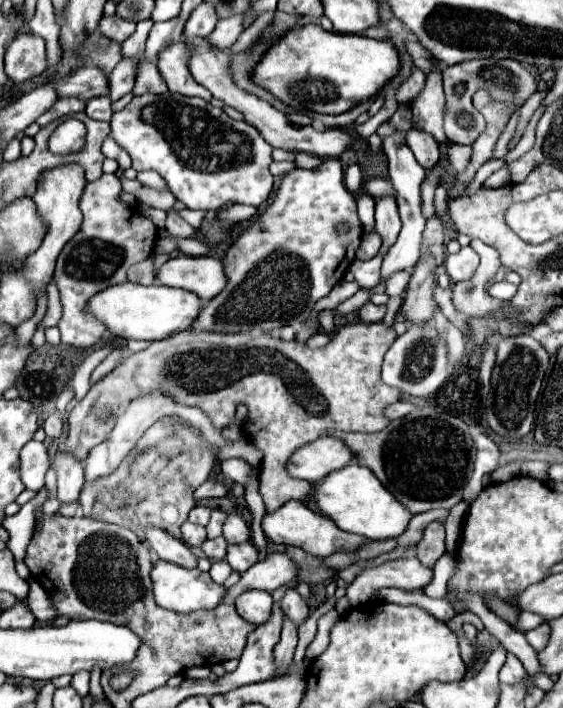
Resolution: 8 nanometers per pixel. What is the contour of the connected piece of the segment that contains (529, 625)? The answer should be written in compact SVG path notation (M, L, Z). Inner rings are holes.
M521 611L521 617L519 617L519 627L521 629L535 629L537 625L541 625L541 623L545 623L545 619L541 617L541 615L537 615L537 613L529 613L529 611Z

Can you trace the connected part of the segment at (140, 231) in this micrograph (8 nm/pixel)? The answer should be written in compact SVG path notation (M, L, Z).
M103 173L101 179L87 183L83 197L79 201L83 213L83 225L79 233L63 247L57 267L55 283L63 303L63 317L59 321L61 343L73 347L91 347L105 333L105 325L93 315L85 313L89 299L107 289L109 285L119 285L127 281L127 269L139 261L145 261L155 247L157 227L139 215L137 207L129 207L119 201L119 177L115 173Z

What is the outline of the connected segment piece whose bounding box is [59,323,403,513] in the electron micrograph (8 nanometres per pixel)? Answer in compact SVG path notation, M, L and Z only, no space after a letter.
M351 323L335 329L331 341L319 349L311 349L307 347L307 343L299 343L299 341L283 341L273 333L251 337L249 333L183 331L161 341L151 341L149 349L125 357L111 373L107 373L103 379L91 385L85 399L81 399L73 409L69 417L69 437L59 445L59 449L69 449L71 453L75 453L77 459L83 461L89 455L89 451L107 437L107 427L103 427L103 423L95 419L93 407L115 405L115 403L121 405L121 403L127 403L125 399L137 399L157 389L165 389L181 405L199 407L205 413L211 413L211 419L217 429L231 425L231 421L235 419L237 403L245 403L249 407L249 413L243 421L243 435L253 445L257 445L257 449L263 453L261 467L259 467L259 493L265 501L267 513L273 513L275 509L285 505L285 501L307 499L313 493L313 485L309 481L295 479L285 469L291 455L299 447L319 437L325 437L329 431L375 433L385 429L391 423L383 415L383 409L391 403L401 401L403 393L381 381L381 365L383 365L383 355L389 349L389 345L395 341L395 337L397 337L395 331L387 329L383 323L371 323L371 325Z

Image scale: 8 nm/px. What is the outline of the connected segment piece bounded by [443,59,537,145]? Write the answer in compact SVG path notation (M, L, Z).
M475 59L463 61L443 69L443 87L447 99L447 115L445 115L445 135L449 141L459 145L473 145L477 137L485 131L483 115L473 107L473 95L477 89L489 91L497 101L505 101L517 111L515 99L529 99L537 91L535 77L513 59Z

